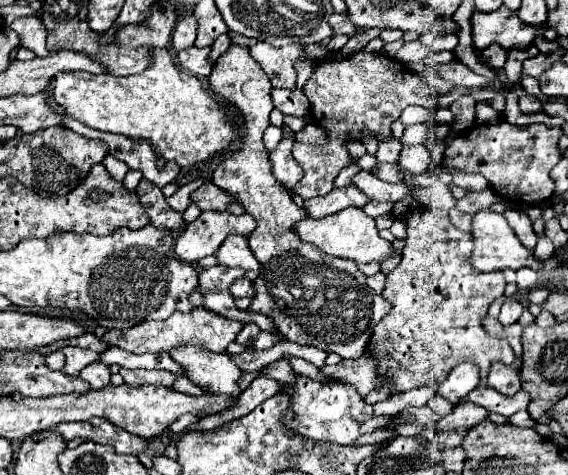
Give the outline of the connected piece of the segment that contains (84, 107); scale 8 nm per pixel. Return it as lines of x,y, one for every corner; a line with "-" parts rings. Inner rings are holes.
155,50
155,62
143,74
137,76
127,76
127,78
113,74
95,76
87,72
59,74
59,78
55,78
53,82
53,98
59,106
67,110
69,116
87,124
89,128
149,140
165,160
177,160
179,166
185,168
195,166
199,162
207,162
221,152
229,152
231,144
239,138
225,108
215,100
215,96
203,90
199,78
185,74
177,68
169,50

